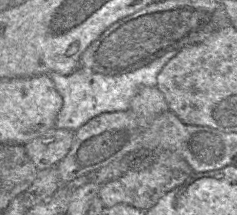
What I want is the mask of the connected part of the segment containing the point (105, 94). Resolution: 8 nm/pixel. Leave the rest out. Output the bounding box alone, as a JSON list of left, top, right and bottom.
[48,51,178,131]

